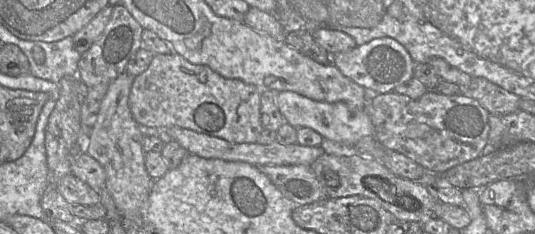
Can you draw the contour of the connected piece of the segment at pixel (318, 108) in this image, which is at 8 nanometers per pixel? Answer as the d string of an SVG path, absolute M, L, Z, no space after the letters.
M279 91L276 101L289 124L295 128L311 128L325 139L353 146L364 137L374 136L374 126L366 110L352 110L343 102L316 101L293 91Z

